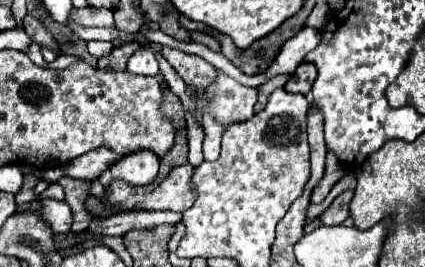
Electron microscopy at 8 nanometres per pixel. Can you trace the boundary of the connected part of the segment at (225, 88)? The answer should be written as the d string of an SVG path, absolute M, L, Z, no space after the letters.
M218 73L216 85L212 85L206 93L198 95L196 89L186 87L190 97L196 101L196 119L200 123L202 113L212 113L222 125L232 125L238 121L246 121L254 115L256 89L246 87L224 73Z

